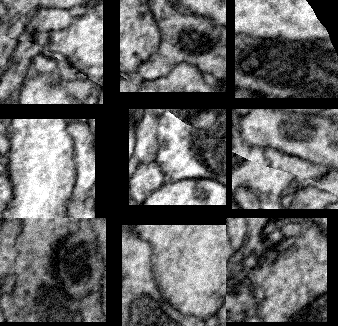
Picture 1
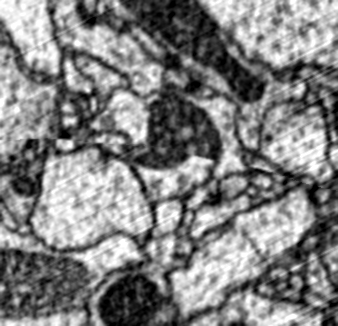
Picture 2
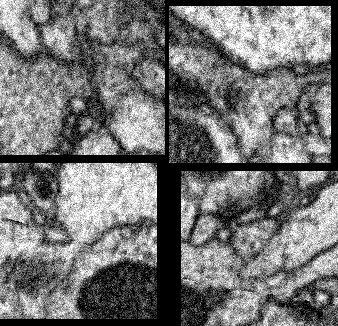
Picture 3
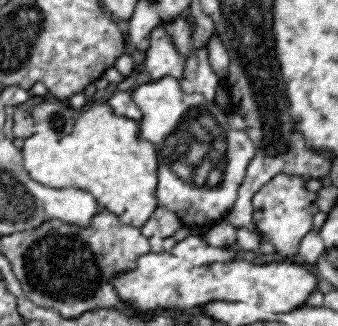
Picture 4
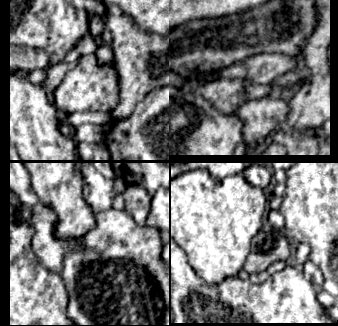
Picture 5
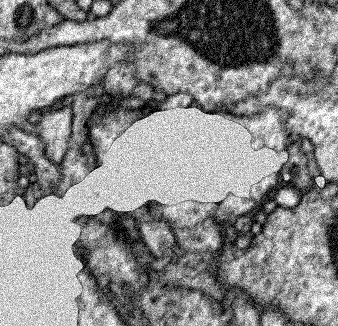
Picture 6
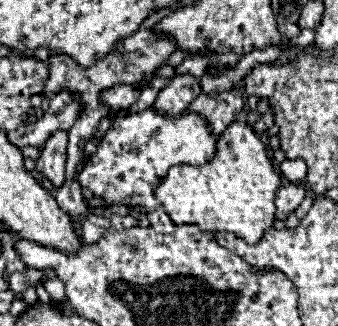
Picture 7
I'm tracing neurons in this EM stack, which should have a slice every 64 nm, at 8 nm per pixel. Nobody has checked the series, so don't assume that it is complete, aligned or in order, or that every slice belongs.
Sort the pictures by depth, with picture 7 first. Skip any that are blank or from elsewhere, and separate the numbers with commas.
7, 6, 3, 5, 4, 2, 1

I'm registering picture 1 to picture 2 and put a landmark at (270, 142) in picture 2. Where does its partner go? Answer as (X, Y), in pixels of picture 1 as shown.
(131, 56)

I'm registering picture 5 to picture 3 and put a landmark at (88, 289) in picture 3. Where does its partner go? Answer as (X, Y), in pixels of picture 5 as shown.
(162, 306)

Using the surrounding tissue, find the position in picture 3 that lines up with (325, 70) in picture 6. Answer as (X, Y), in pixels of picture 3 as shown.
(25, 292)

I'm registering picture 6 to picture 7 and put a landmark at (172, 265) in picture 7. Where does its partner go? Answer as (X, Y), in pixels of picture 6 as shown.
(204, 67)

